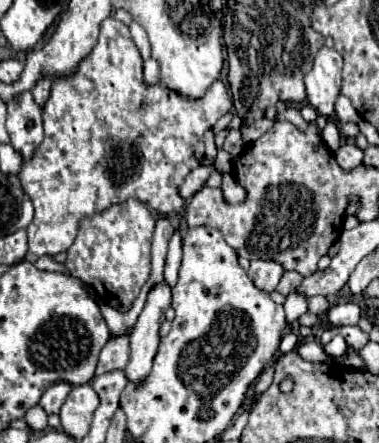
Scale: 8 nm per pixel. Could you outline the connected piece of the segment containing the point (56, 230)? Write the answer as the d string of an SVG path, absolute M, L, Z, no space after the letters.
M112 16L106 18L100 24L100 36L90 54L80 60L70 76L58 76L52 80L50 96L42 106L44 140L32 158L22 162L18 172L20 184L34 204L34 220L28 226L26 260L36 262L36 258L44 254L54 256L68 250L84 216L102 212L110 204L118 204L126 198L138 198L162 216L178 214L184 206L184 200L178 196L178 184L182 184L186 172L196 168L204 158L204 132L230 110L232 98L222 80L216 80L206 94L196 100L180 96L162 84L146 84L142 80L142 56L130 38L128 26Z

